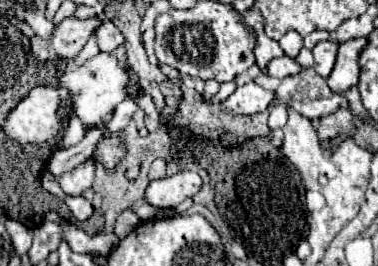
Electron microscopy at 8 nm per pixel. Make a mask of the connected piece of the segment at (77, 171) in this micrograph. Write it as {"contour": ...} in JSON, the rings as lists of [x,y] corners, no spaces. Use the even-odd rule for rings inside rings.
{"contour":[[[81,163],[73,171],[67,171],[59,177],[59,185],[67,195],[81,195],[85,189],[93,185],[95,179],[95,163]]]}

